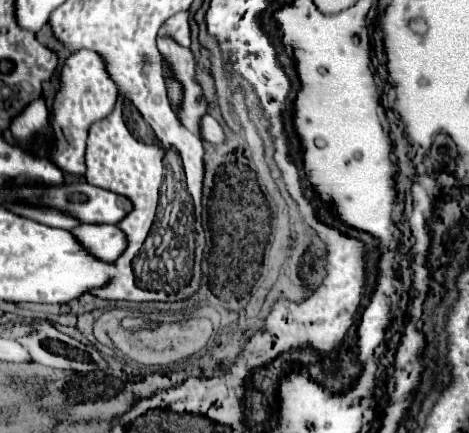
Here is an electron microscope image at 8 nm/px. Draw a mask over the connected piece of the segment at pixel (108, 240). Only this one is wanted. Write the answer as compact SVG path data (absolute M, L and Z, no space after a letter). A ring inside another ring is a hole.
M80 224L72 230L72 234L86 246L90 254L106 262L114 262L128 246L128 238L116 224Z

